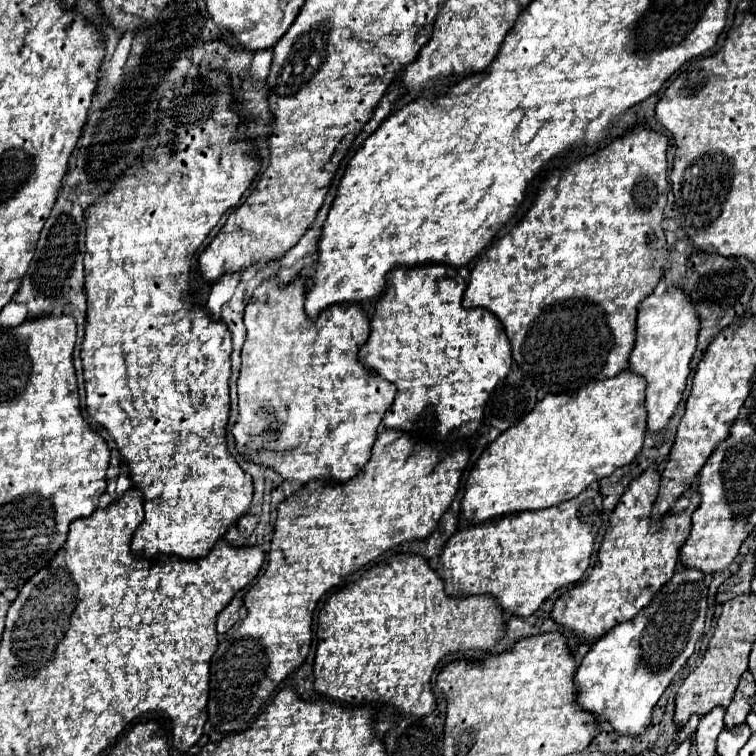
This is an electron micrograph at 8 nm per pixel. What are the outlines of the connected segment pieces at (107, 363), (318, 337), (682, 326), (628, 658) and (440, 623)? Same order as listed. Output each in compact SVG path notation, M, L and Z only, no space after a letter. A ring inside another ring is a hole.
M200 71L198 83L190 89L182 85L182 89L172 97L170 105L162 109L160 121L158 121L158 133L160 141L156 151L142 161L142 165L134 165L118 185L104 197L102 201L90 205L86 215L86 255L84 255L84 291L88 297L88 311L86 311L86 335L82 343L82 365L84 365L84 381L86 381L86 411L88 415L100 423L116 441L118 453L122 457L122 465L128 469L130 481L136 491L144 495L144 521L134 531L132 537L132 553L136 557L144 557L148 561L156 559L158 555L176 555L180 559L200 559L210 553L210 549L226 535L226 531L238 523L242 515L248 513L252 505L252 477L244 473L238 463L232 459L232 455L226 451L226 423L228 423L228 411L230 411L230 397L228 397L228 379L230 379L230 333L226 325L220 321L214 321L204 307L190 305L188 293L190 293L190 265L194 259L194 253L202 245L202 241L208 237L208 233L214 229L214 225L220 221L220 217L236 207L240 203L240 197L250 187L254 175L260 169L258 159L254 157L252 145L244 143L236 137L236 127L242 121L236 111L230 109L232 95L230 95L230 81L220 71ZM166 129L174 131L178 135L178 143L174 149L166 149L164 133Z
M270 277L268 281L264 281L258 287L258 291L254 291L250 303L246 305L244 325L246 325L248 337L244 341L244 347L242 347L242 369L240 369L240 377L238 377L238 421L232 427L232 435L236 439L236 451L246 461L254 461L258 465L264 465L264 467L276 471L286 481L298 481L300 485L306 485L308 481L314 481L314 479L346 481L346 479L354 477L354 473L358 473L358 469L362 465L366 465L366 461L370 459L370 449L372 449L372 445L374 445L374 441L378 437L378 425L382 421L384 411L394 401L396 387L394 387L394 383L382 379L374 371L366 371L358 363L356 353L358 353L360 345L366 343L368 331L370 331L370 321L368 321L368 315L364 313L364 309L360 305L332 305L330 309L326 309L326 313L322 313L322 317L318 317L318 321L306 321L306 313L302 313L304 281L306 279L298 277L292 283L288 283L286 287L280 287L276 277Z
M668 289L664 295L650 295L638 305L638 325L636 343L630 355L630 371L646 379L646 411L648 411L648 433L662 431L674 415L676 405L682 401L686 379L690 375L690 361L696 349L698 337L698 317L690 309L690 301L678 293L678 289Z
M678 569L674 577L654 595L648 607L644 607L634 619L618 623L602 639L598 639L586 653L575 674L574 682L578 687L576 705L592 713L594 717L608 721L614 733L622 737L642 735L650 723L654 705L658 703L674 675L686 665L696 649L698 639L704 633L704 619L708 609L706 589L706 577L702 577L702 573L694 573L694 569Z
M394 555L382 565L368 569L358 581L332 593L318 613L318 649L314 659L314 689L326 697L350 703L388 703L402 715L426 717L434 711L430 689L432 669L446 655L458 651L492 653L504 635L504 613L486 595L446 597L442 579L420 555Z

